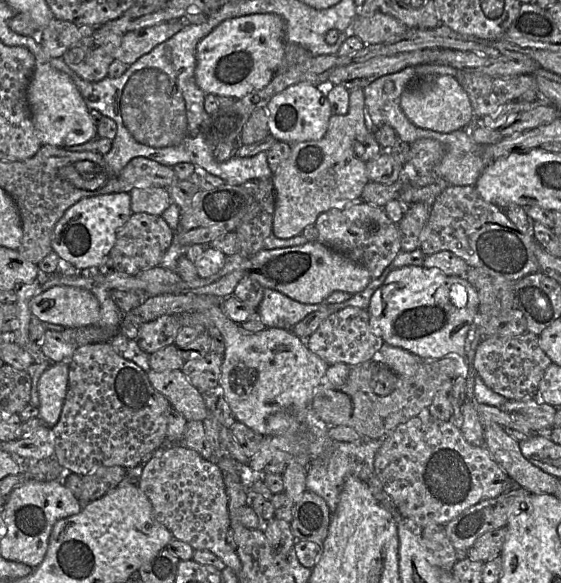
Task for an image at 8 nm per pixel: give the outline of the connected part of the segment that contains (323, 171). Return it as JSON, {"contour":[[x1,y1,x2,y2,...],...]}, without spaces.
{"contour":[[353,88,349,92,347,114,332,113,323,138,292,144,290,156,274,173,275,212,272,230,277,238,297,236,305,227,315,224,321,213,361,201,363,188,369,179,366,163,355,154,355,144,359,143,358,136,365,136,373,130,373,126,367,118,363,89]]}

